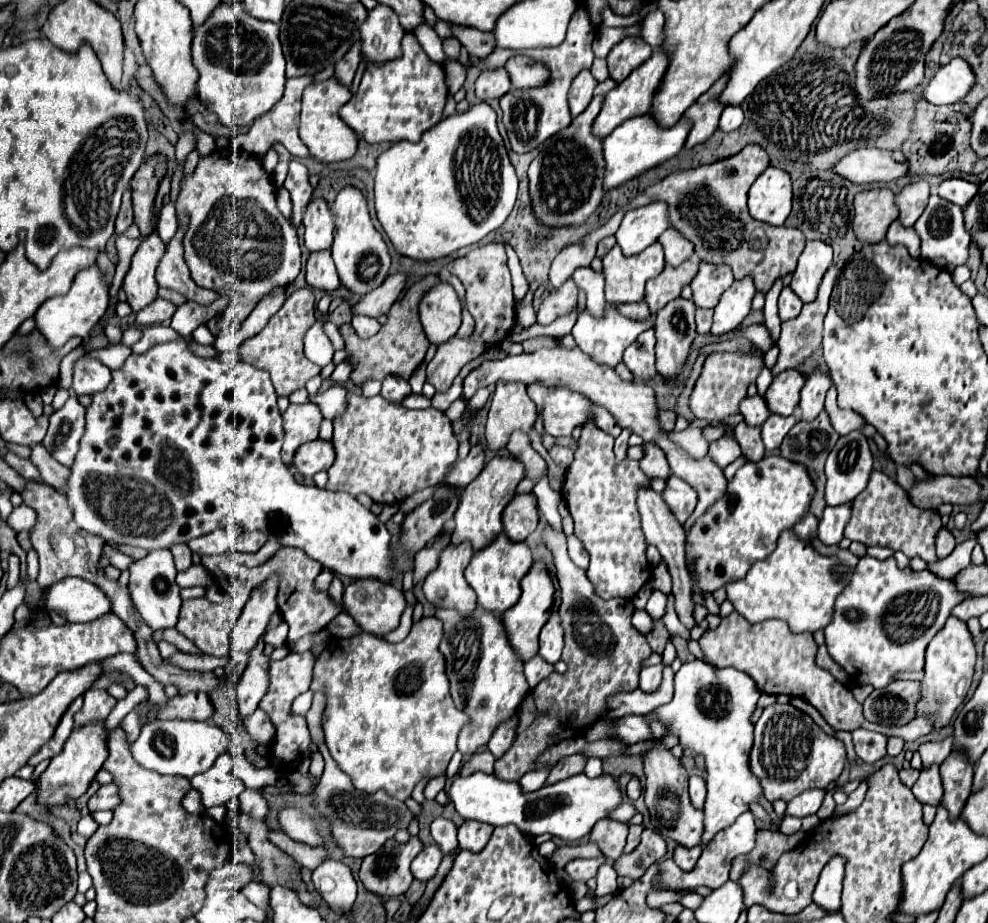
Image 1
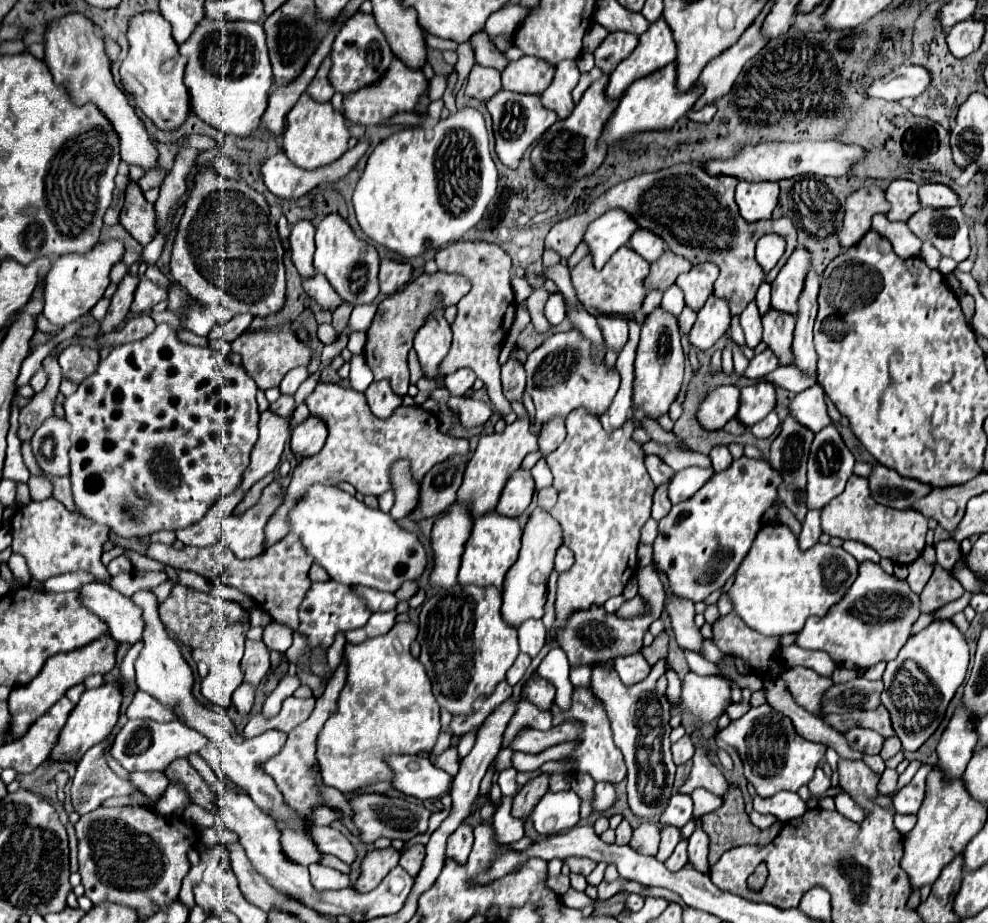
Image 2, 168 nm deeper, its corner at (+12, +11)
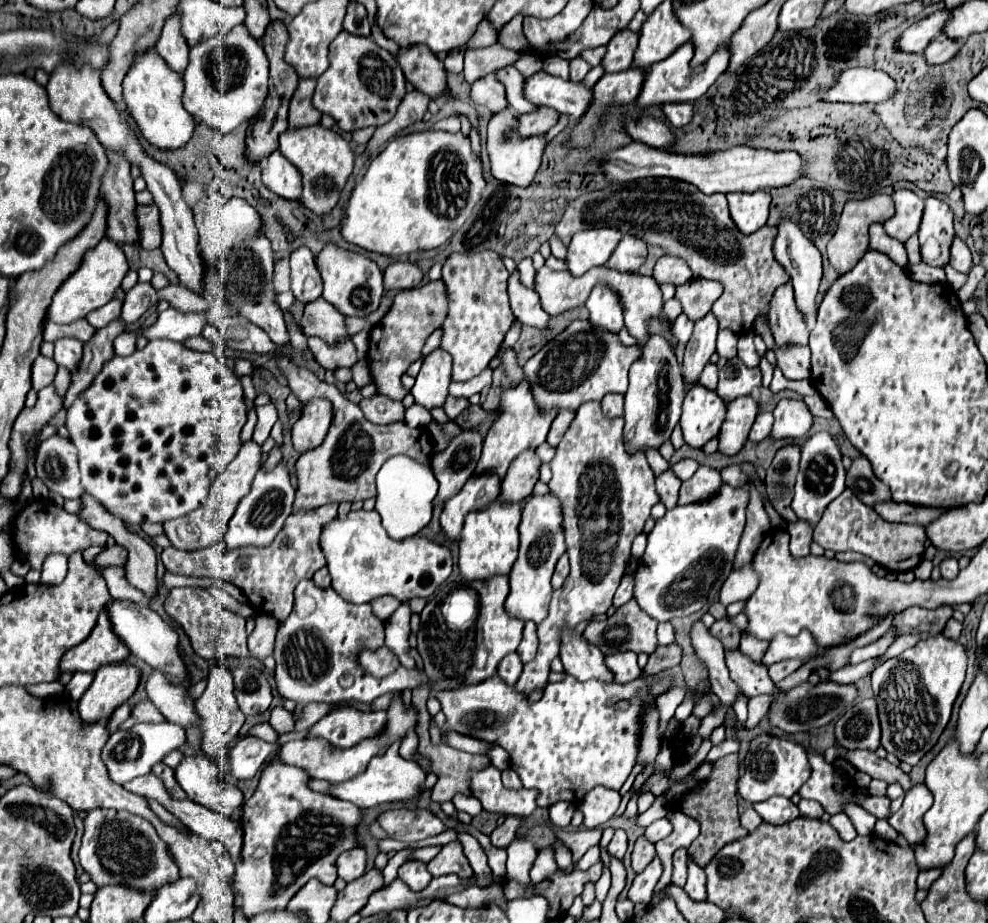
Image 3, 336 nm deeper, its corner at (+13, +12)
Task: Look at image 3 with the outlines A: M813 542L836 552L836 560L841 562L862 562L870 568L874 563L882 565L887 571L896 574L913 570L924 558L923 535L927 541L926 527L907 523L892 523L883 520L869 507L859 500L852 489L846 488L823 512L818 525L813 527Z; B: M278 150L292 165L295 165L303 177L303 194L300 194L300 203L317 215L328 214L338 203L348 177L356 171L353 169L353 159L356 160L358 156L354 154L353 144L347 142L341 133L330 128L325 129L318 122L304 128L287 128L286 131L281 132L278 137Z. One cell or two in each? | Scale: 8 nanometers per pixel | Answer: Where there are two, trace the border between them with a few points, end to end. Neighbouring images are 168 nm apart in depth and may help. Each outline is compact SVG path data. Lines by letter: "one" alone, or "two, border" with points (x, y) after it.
A: two, border (836, 552), (853, 550), (868, 556), (873, 563)
B: one

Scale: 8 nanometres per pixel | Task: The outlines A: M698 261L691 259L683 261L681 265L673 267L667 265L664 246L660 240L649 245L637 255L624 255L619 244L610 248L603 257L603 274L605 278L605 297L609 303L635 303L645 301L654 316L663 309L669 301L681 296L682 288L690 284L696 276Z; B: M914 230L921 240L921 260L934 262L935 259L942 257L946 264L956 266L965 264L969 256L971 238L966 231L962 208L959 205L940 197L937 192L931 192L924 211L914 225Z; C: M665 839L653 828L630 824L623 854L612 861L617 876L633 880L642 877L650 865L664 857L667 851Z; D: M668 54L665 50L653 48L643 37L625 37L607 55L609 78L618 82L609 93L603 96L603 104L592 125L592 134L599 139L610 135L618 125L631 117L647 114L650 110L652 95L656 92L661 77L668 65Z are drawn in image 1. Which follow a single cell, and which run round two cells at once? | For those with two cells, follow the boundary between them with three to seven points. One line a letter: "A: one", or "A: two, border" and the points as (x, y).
A: two, border (666, 263), (661, 271), (644, 285), (643, 300)
B: one
C: two, border (643, 828), (640, 833), (639, 843), (630, 852), (623, 854)
D: two, border (654, 49), (644, 62), (634, 68), (618, 83)

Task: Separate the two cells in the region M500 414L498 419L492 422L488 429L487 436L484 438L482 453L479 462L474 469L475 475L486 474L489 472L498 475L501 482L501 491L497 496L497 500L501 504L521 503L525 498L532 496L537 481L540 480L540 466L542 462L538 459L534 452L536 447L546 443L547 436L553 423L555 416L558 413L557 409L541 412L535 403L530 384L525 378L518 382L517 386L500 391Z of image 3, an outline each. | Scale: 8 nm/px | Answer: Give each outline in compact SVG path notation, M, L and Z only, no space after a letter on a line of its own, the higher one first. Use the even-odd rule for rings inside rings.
M525 378L518 382L517 386L500 391L500 414L498 419L492 422L488 429L487 436L484 438L482 453L479 462L474 469L475 475L486 474L489 472L498 475L502 480L510 468L511 462L523 452L534 451L536 447L546 443L547 436L558 413L557 409L541 412L535 403L530 384Z
M534 451L523 452L510 464L501 482L497 500L501 504L521 503L532 496L537 481L540 480L542 462Z

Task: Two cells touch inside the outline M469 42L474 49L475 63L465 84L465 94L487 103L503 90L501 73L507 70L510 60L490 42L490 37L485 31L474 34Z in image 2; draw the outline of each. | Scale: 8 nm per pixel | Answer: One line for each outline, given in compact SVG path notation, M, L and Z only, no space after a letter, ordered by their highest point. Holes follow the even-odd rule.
M485 31L474 34L469 41L475 53L475 63L486 68L493 68L503 73L510 65L510 60L499 52L499 50L490 42L490 37Z
M474 63L468 75L465 94L482 102L488 102L495 94L503 90L501 73Z

